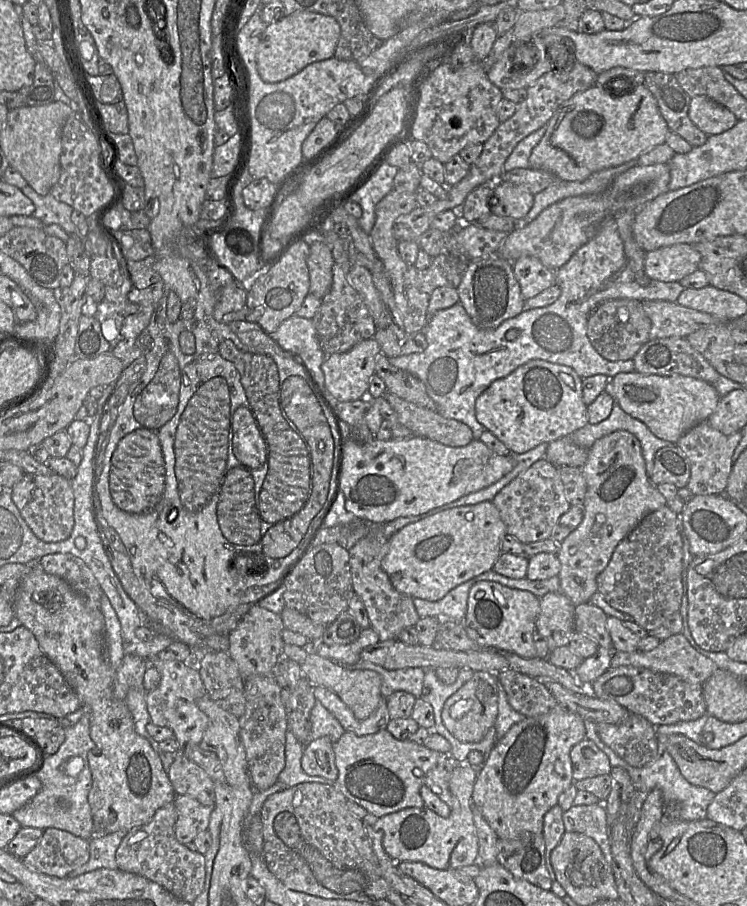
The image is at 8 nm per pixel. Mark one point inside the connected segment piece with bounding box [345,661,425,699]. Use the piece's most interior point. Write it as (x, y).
(410, 679)

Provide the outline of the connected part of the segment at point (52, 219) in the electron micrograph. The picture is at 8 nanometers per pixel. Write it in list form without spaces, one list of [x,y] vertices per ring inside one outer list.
[[[29,185],[21,190],[35,206],[35,211],[32,216],[42,221],[45,226],[56,224],[63,228],[69,235],[77,233],[77,228],[71,221],[71,214],[74,211],[71,206],[58,201],[50,193],[45,196],[39,195]]]

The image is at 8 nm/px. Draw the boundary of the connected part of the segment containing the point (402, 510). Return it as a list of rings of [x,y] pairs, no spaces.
[[[338,419],[338,426],[341,434],[341,466],[340,466],[340,474],[339,474],[339,485],[340,489],[345,497],[345,508],[348,512],[355,515],[358,519],[366,522],[366,523],[376,523],[376,524],[385,524],[389,521],[395,520],[400,517],[407,516],[415,516],[439,506],[443,506],[459,498],[468,495],[470,493],[479,491],[484,489],[498,480],[500,480],[503,476],[508,474],[515,465],[515,460],[513,455],[498,455],[493,452],[490,448],[488,448],[483,442],[480,440],[473,440],[468,445],[463,447],[451,447],[443,445],[439,442],[432,441],[426,438],[421,437],[411,437],[408,439],[393,439],[383,441],[374,439],[370,443],[359,445],[354,441],[349,439],[349,425],[344,421]]]

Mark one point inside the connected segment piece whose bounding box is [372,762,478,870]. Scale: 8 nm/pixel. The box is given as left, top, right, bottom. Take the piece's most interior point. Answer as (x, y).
(412, 834)

